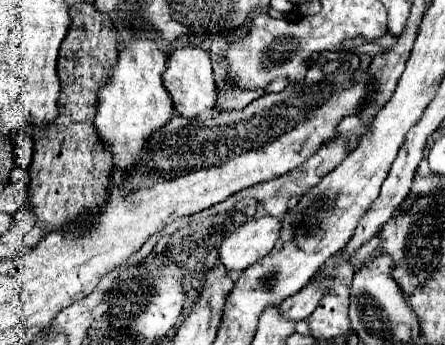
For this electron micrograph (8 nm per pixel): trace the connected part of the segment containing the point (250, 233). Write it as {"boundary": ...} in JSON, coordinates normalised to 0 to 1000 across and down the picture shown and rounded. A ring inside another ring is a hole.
{"boundary":[[[613,626],[569,632],[537,655],[492,713],[492,754],[510,783],[551,783],[569,759],[587,754],[622,701],[631,643]]]}

